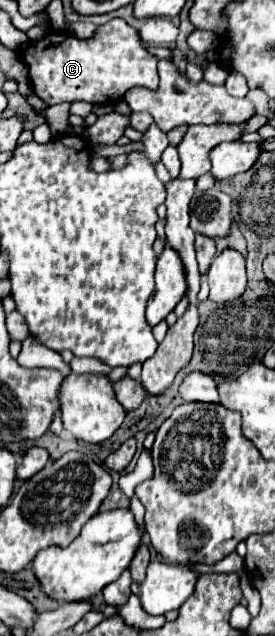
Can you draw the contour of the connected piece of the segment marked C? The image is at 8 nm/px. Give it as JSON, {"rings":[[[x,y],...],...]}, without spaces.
{"rings":[[[112,19],[96,27],[88,39],[72,37],[64,31],[49,32],[46,38],[30,41],[24,63],[34,79],[34,93],[48,105],[62,101],[88,101],[92,105],[120,101],[132,87],[158,89],[158,57],[142,45],[140,33],[124,19]]]}

